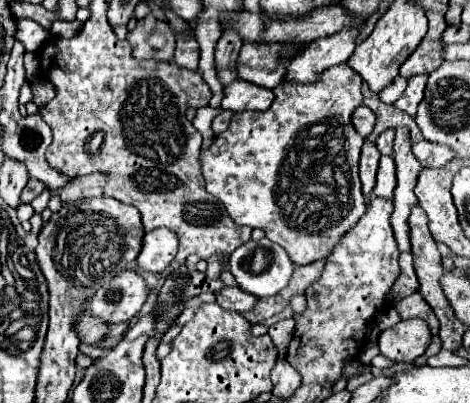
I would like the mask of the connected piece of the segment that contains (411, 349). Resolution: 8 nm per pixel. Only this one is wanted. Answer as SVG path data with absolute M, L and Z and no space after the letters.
M420 318L400 320L396 326L380 332L380 354L392 362L414 362L430 346L430 328Z

